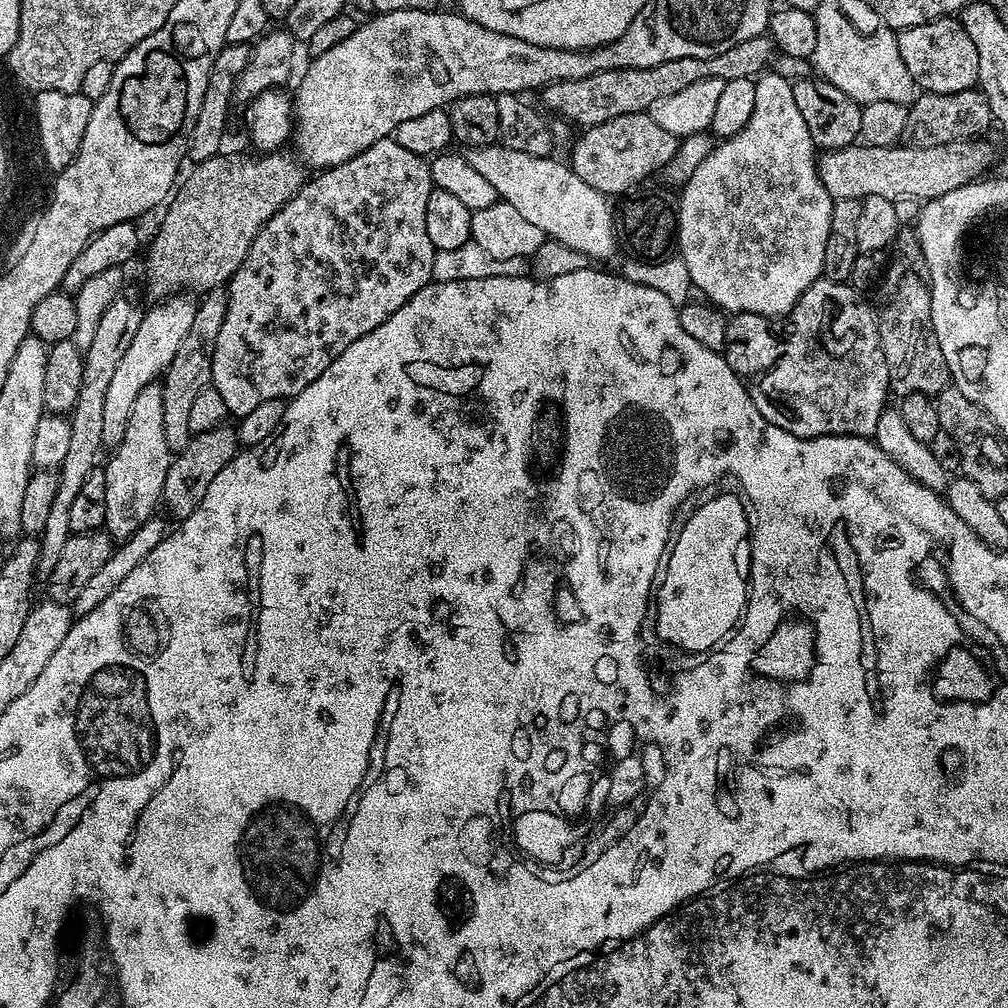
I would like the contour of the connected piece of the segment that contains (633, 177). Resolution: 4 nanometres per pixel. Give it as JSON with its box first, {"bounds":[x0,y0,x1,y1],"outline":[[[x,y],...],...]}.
{"bounds":[571,112,680,198],"outline":[[[648,112],[622,114],[618,118],[610,118],[610,122],[584,128],[581,133],[576,141],[571,141],[572,172],[578,174],[578,178],[582,178],[586,186],[594,186],[594,190],[609,198],[623,197],[631,193],[631,188],[642,183],[647,176],[652,176],[655,172],[656,175],[663,173],[665,166],[680,149],[680,140],[670,134],[670,130],[662,130],[662,126],[658,126],[658,122],[654,122]]]}

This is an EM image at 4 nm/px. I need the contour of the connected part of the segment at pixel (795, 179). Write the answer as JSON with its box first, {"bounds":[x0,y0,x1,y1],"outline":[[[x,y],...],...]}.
{"bounds":[678,70,832,318],"outline":[[[768,70],[756,80],[754,90],[754,114],[750,114],[750,122],[738,134],[721,139],[713,147],[712,153],[700,163],[698,170],[690,174],[690,178],[682,186],[684,192],[678,200],[678,256],[686,262],[686,270],[692,279],[693,289],[701,292],[705,301],[728,314],[749,312],[762,314],[769,318],[779,318],[794,307],[798,298],[812,283],[824,276],[824,259],[826,258],[826,238],[830,238],[830,218],[832,217],[832,195],[822,186],[822,178],[816,169],[818,149],[810,138],[810,130],[806,130],[806,121],[798,111],[794,102],[793,81],[782,78],[777,72]]]}

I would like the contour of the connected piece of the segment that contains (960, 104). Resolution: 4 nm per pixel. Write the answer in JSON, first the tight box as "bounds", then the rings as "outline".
{"bounds":[903,87,993,146],"outline":[[[979,87],[970,90],[958,90],[958,94],[934,94],[924,92],[917,95],[912,101],[906,114],[906,130],[904,131],[903,143],[908,146],[919,146],[921,144],[949,144],[959,140],[975,140],[985,135],[988,127],[993,127],[992,111],[986,94]]]}

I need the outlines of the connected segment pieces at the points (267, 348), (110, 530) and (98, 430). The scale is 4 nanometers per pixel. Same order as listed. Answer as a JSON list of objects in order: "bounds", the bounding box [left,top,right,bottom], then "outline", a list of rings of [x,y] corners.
[{"bounds":[211,138,438,418],"outline":[[[394,138],[376,140],[374,146],[362,150],[362,154],[333,168],[325,168],[313,176],[316,177],[313,180],[311,177],[302,186],[302,190],[298,190],[298,194],[290,198],[290,202],[283,204],[264,223],[262,230],[254,238],[242,266],[238,266],[238,270],[226,285],[228,293],[226,319],[223,320],[222,330],[218,330],[216,342],[212,346],[211,387],[216,388],[218,394],[222,394],[229,413],[236,418],[250,414],[250,410],[254,410],[254,406],[262,406],[262,402],[287,401],[302,390],[306,390],[306,386],[310,386],[314,378],[324,373],[330,366],[330,362],[334,362],[334,358],[338,358],[338,354],[346,350],[346,346],[370,334],[370,330],[386,322],[386,318],[390,318],[390,314],[394,314],[394,310],[398,310],[415,292],[433,283],[432,271],[438,249],[430,242],[430,234],[426,234],[426,202],[430,202],[434,185],[432,169],[425,157],[406,150],[406,146],[398,146]]]},{"bounds":[103,383,174,542],"outline":[[[159,383],[146,386],[130,409],[126,434],[120,444],[111,449],[103,465],[106,478],[106,518],[104,528],[113,541],[123,542],[147,520],[157,515],[156,504],[164,499],[166,474],[174,459],[174,450],[166,442],[164,415],[162,415],[163,387]]]},{"bounds":[36,294,145,578],"outline":[[[127,294],[117,296],[114,302],[110,302],[110,306],[106,306],[106,314],[102,314],[102,322],[98,322],[94,342],[83,351],[82,386],[78,389],[78,402],[72,407],[70,413],[70,447],[58,469],[60,477],[58,495],[55,496],[54,503],[50,506],[50,515],[44,531],[38,537],[40,553],[36,567],[37,577],[47,578],[54,570],[54,565],[57,564],[69,536],[73,535],[70,530],[70,505],[73,504],[74,498],[78,498],[78,490],[82,490],[86,478],[90,478],[90,474],[95,468],[101,467],[102,457],[106,452],[106,445],[102,438],[106,393],[108,393],[113,375],[119,364],[122,363],[130,342],[134,342],[134,334],[138,334],[138,326],[142,326],[144,314],[145,309],[140,308],[138,301],[131,300]]]}]

